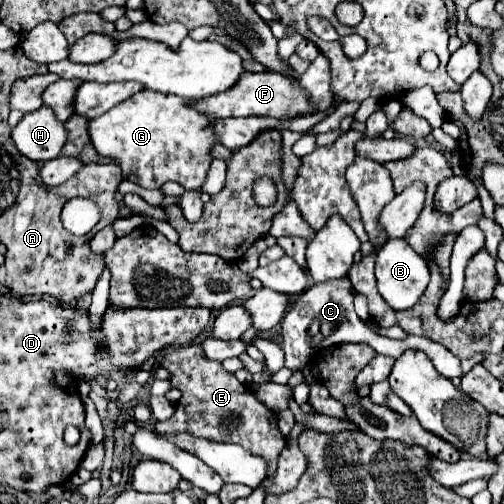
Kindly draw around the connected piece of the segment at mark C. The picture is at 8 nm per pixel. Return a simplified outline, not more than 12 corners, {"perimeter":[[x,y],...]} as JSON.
{"perimeter":[[348,278],[312,284],[280,324],[286,368],[362,342],[398,360],[422,350],[450,380],[458,358],[428,338],[390,340],[356,316]]}

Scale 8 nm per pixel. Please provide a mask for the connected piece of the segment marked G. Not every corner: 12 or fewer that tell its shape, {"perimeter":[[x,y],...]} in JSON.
{"perimeter":[[142,90],[88,130],[124,178],[200,192],[218,138],[188,98]]}

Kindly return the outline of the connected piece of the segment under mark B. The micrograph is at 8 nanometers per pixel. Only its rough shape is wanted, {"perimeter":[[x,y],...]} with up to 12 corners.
{"perimeter":[[404,238],[376,256],[380,296],[408,310],[428,286],[428,266]]}

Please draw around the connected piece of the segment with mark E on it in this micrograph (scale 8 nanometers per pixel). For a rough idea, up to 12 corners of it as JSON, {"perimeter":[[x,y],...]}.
{"perimeter":[[200,344],[168,348],[182,392],[156,432],[236,442],[278,462],[276,416]]}

